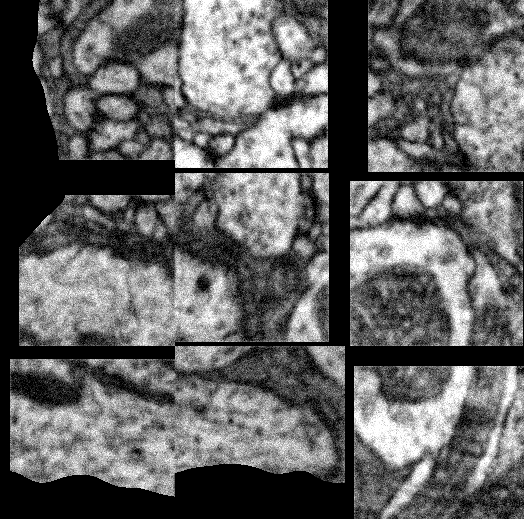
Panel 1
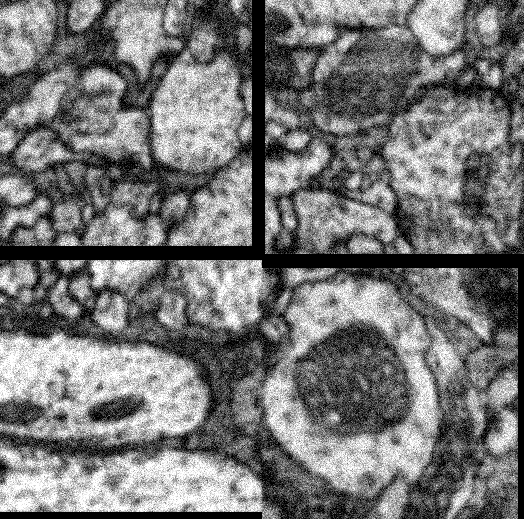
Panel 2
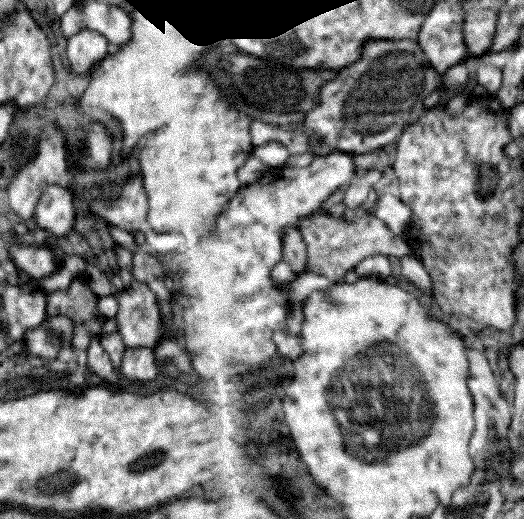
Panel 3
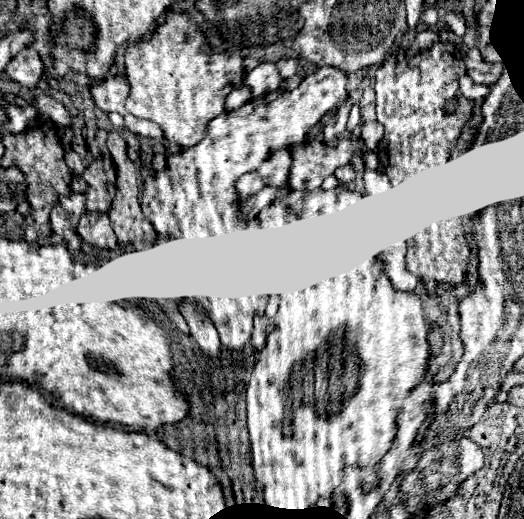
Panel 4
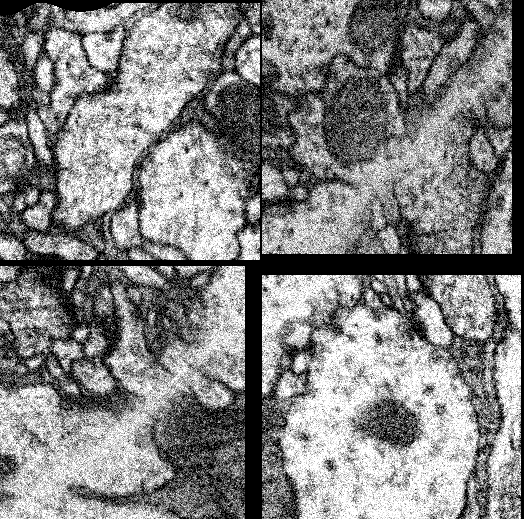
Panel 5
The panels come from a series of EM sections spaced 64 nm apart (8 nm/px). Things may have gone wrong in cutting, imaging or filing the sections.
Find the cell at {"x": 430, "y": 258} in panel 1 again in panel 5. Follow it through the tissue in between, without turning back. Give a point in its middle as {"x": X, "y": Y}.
{"x": 383, "y": 444}

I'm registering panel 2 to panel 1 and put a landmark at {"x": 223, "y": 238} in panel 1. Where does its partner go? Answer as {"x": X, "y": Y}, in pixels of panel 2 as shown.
{"x": 191, "y": 317}

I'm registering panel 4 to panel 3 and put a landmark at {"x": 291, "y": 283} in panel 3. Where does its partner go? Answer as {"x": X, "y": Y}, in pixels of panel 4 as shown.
{"x": 261, "y": 188}

